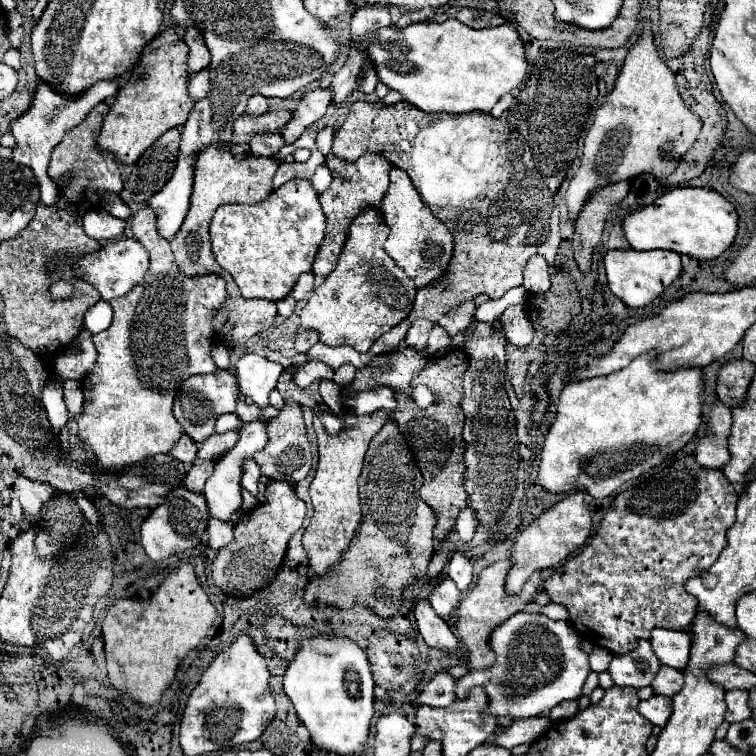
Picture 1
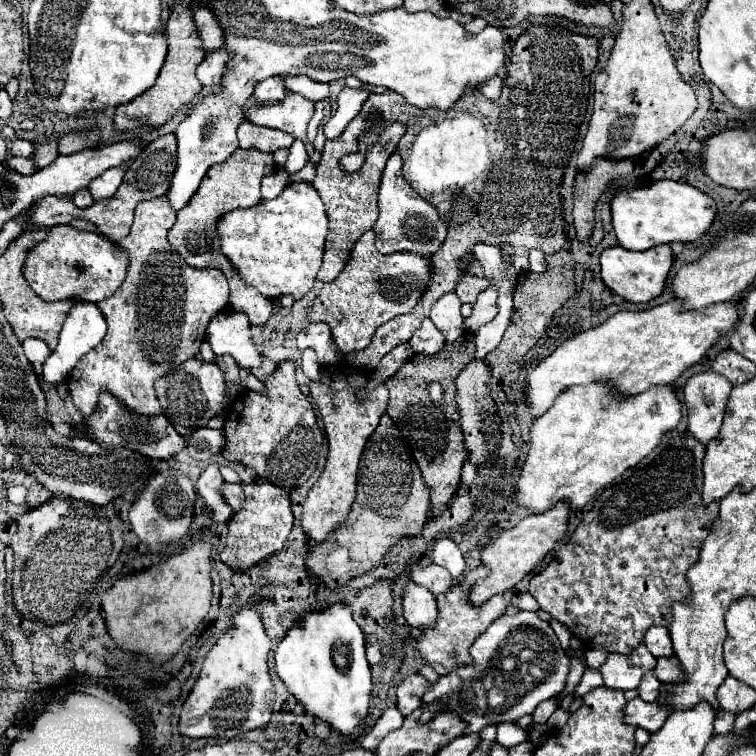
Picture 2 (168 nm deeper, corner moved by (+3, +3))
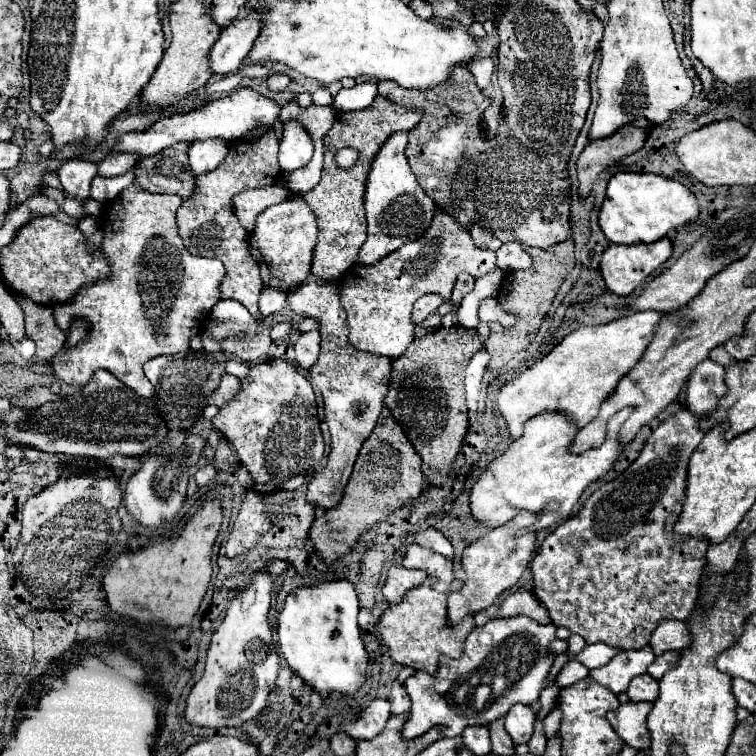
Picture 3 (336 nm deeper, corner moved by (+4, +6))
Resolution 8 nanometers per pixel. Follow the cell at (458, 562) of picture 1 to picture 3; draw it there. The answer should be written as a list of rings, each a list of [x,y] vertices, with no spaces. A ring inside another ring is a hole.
[[[428,528],[428,530],[416,532],[416,534],[414,534],[414,540],[416,540],[416,544],[420,544],[420,546],[424,546],[424,548],[428,548],[428,550],[440,552],[444,558],[454,560],[454,548],[452,548],[450,540],[448,540],[442,532],[438,532],[438,530],[434,530],[434,528]]]

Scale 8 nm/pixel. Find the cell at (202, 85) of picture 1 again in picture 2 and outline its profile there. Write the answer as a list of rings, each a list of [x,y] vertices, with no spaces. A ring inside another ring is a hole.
[[[219,47],[215,51],[209,51],[205,55],[205,61],[197,67],[197,77],[205,87],[219,85],[221,77],[225,73],[225,65],[233,59],[233,53],[227,51],[225,47]]]

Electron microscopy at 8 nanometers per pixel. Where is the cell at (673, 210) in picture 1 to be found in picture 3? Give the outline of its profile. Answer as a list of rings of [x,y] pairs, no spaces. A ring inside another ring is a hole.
[[[618,172],[608,182],[598,224],[612,244],[650,244],[668,236],[672,230],[688,226],[698,214],[700,206],[696,196],[682,182],[660,174]]]

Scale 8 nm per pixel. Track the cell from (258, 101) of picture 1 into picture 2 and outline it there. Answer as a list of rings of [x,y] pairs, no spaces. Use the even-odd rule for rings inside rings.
[[[269,77],[255,87],[255,97],[259,103],[275,103],[285,97],[285,83],[281,77]]]

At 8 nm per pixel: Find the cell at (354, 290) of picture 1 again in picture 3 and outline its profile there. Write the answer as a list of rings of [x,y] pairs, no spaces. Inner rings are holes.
[[[436,210],[434,216],[436,220],[432,220],[432,226],[422,238],[404,244],[396,252],[378,260],[376,264],[358,264],[350,268],[338,280],[340,302],[346,310],[346,322],[350,330],[348,342],[356,350],[388,358],[402,356],[402,352],[406,352],[408,344],[412,342],[414,324],[410,320],[410,314],[412,304],[420,296],[436,292],[444,298],[444,302],[448,302],[460,272],[469,272],[476,279],[498,268],[496,252],[476,248],[470,238],[470,232],[462,228],[452,216],[444,214],[442,210]]]

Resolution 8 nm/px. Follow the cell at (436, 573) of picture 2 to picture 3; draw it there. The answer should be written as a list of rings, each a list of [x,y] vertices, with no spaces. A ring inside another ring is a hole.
[[[412,544],[404,556],[404,568],[416,568],[416,570],[424,570],[428,576],[434,576],[438,580],[442,580],[444,584],[450,584],[454,580],[454,568],[452,562],[446,560],[444,556],[422,548],[418,544]]]

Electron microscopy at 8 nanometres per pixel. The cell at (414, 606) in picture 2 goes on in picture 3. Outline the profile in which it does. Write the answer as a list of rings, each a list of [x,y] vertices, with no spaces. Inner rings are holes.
[[[392,566],[388,570],[386,588],[382,588],[384,598],[390,604],[396,604],[400,602],[400,598],[406,596],[406,592],[410,592],[412,588],[418,588],[424,580],[426,580],[426,572],[422,570],[408,570],[404,566]]]

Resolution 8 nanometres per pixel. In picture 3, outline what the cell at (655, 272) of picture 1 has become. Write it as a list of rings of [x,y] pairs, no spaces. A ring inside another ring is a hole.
[[[660,238],[652,244],[638,244],[638,246],[618,246],[610,244],[600,260],[600,272],[606,280],[606,286],[616,296],[632,294],[648,276],[652,276],[672,254],[672,242],[668,238]]]

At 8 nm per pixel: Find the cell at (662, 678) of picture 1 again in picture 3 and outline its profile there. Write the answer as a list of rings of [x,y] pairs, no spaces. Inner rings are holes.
[[[650,674],[636,676],[628,686],[628,698],[632,702],[654,702],[658,696],[658,682]]]

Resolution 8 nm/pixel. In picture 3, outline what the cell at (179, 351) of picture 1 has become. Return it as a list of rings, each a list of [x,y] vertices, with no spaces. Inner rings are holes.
[[[128,186],[114,200],[104,204],[100,216],[104,228],[102,250],[112,264],[112,276],[100,284],[82,288],[70,302],[54,306],[56,324],[66,332],[70,318],[82,316],[88,318],[92,330],[88,340],[72,348],[68,354],[56,354],[52,368],[56,376],[72,386],[84,386],[92,380],[96,370],[112,372],[124,386],[132,388],[144,398],[154,396],[154,386],[144,376],[144,364],[156,356],[178,354],[190,350],[190,338],[204,332],[204,320],[210,318],[212,306],[220,300],[220,284],[224,282],[224,264],[216,258],[192,256],[178,236],[176,230],[176,208],[182,204],[182,198],[176,194],[152,194],[136,186]]]

